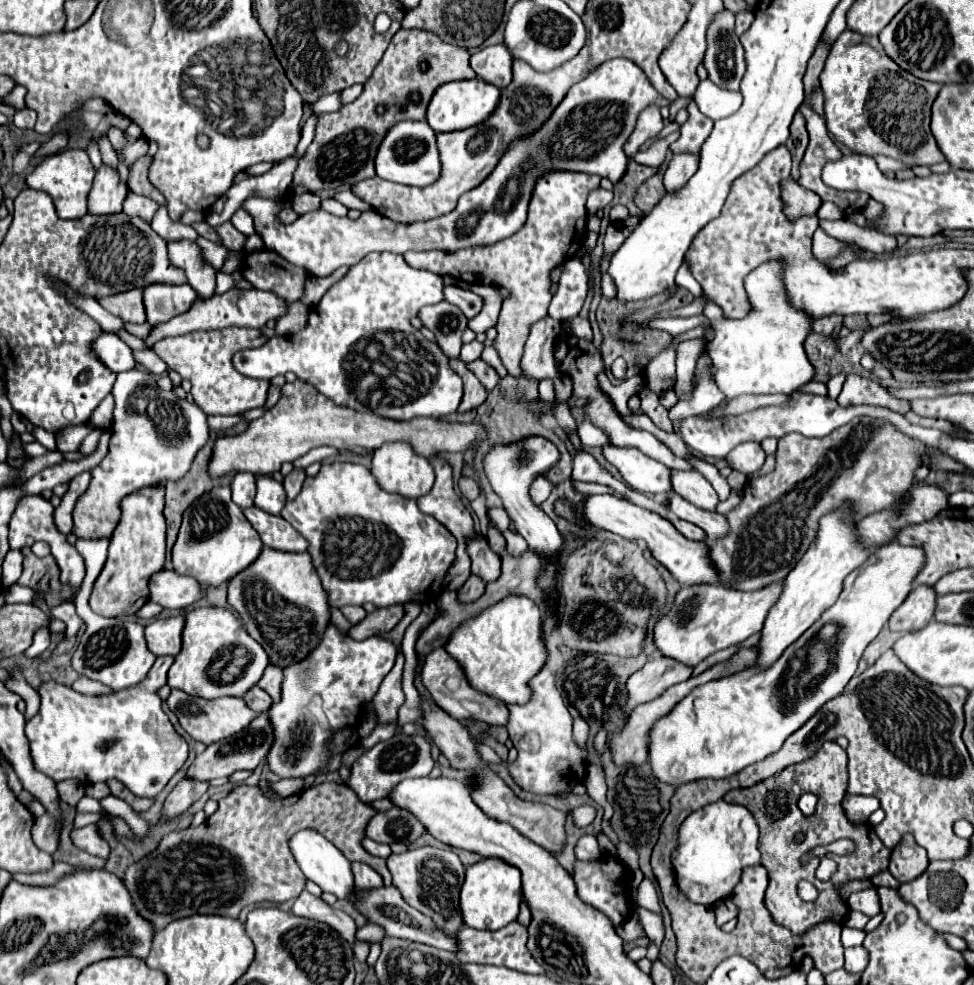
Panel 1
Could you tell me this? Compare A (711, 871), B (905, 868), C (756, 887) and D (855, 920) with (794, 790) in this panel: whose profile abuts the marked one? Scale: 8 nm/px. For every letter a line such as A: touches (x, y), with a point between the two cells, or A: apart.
A: touches (755, 823)
B: touches (889, 859)
C: touches (767, 880)
D: touches (844, 917)

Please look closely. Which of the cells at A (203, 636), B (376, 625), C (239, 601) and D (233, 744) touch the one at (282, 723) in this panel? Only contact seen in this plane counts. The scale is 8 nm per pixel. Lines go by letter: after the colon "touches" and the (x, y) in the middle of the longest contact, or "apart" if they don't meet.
A: apart
B: touches (362, 639)
C: touches (313, 650)
D: touches (272, 735)

